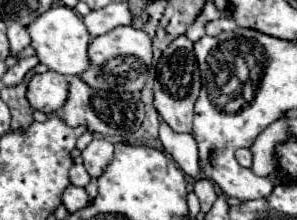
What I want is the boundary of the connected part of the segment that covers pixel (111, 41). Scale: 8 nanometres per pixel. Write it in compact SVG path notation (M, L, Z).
M118 26L90 42L90 68L82 74L82 80L92 88L102 90L102 66L110 58L138 58L146 68L152 62L152 40L144 30L132 26Z

